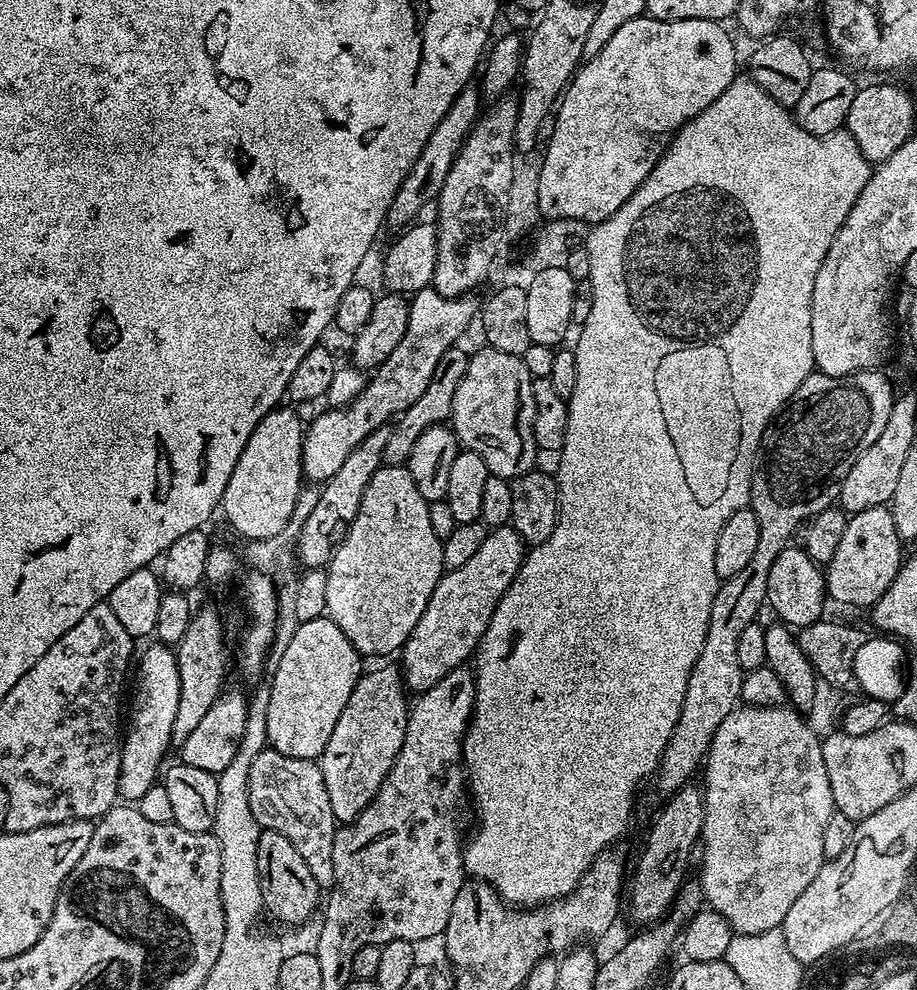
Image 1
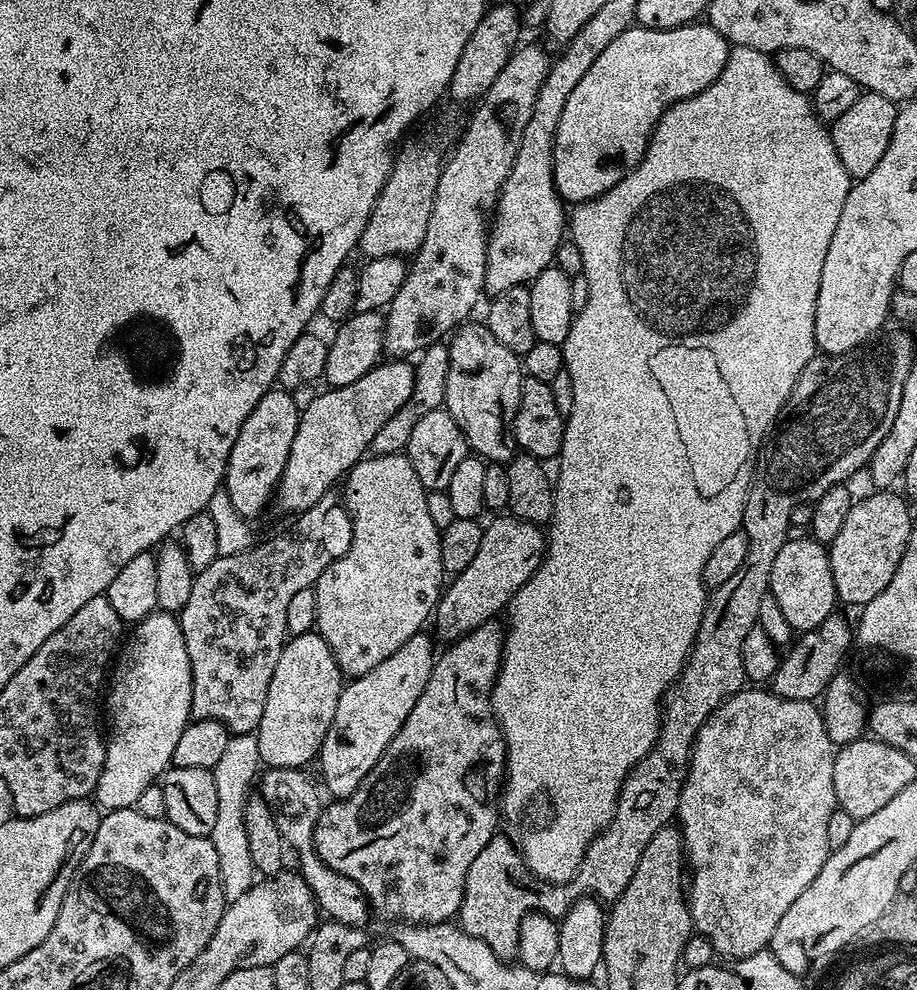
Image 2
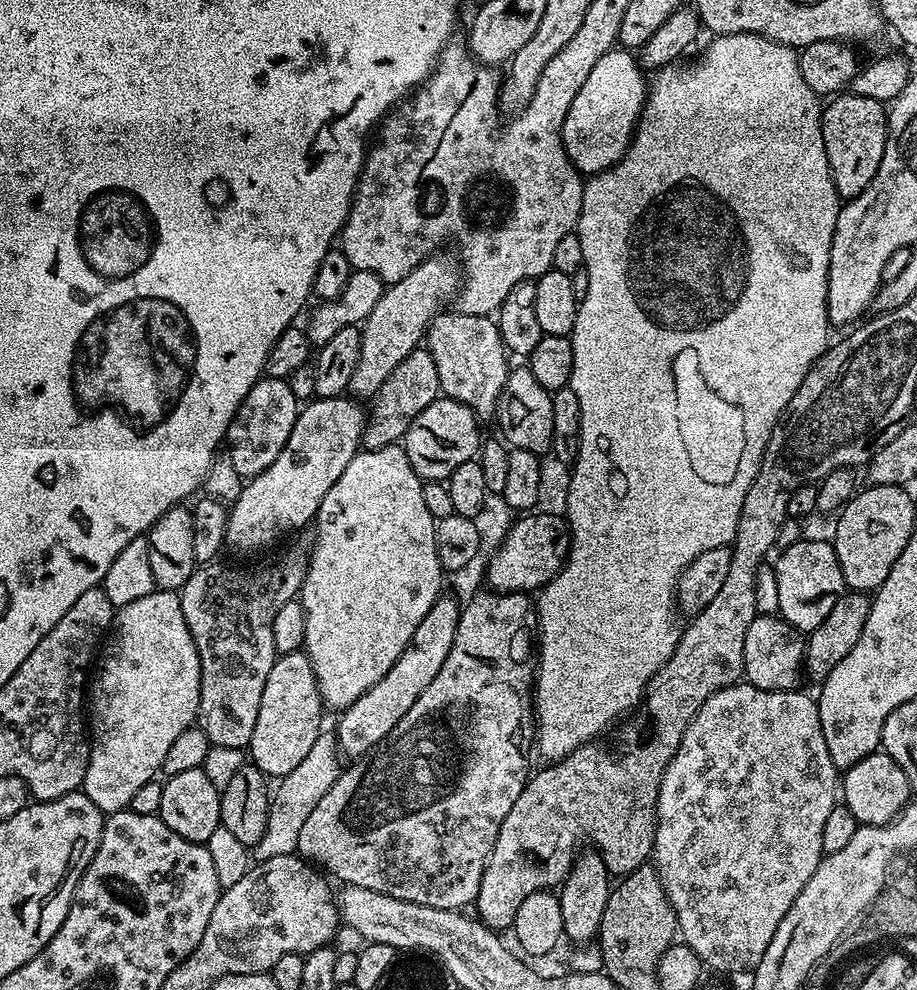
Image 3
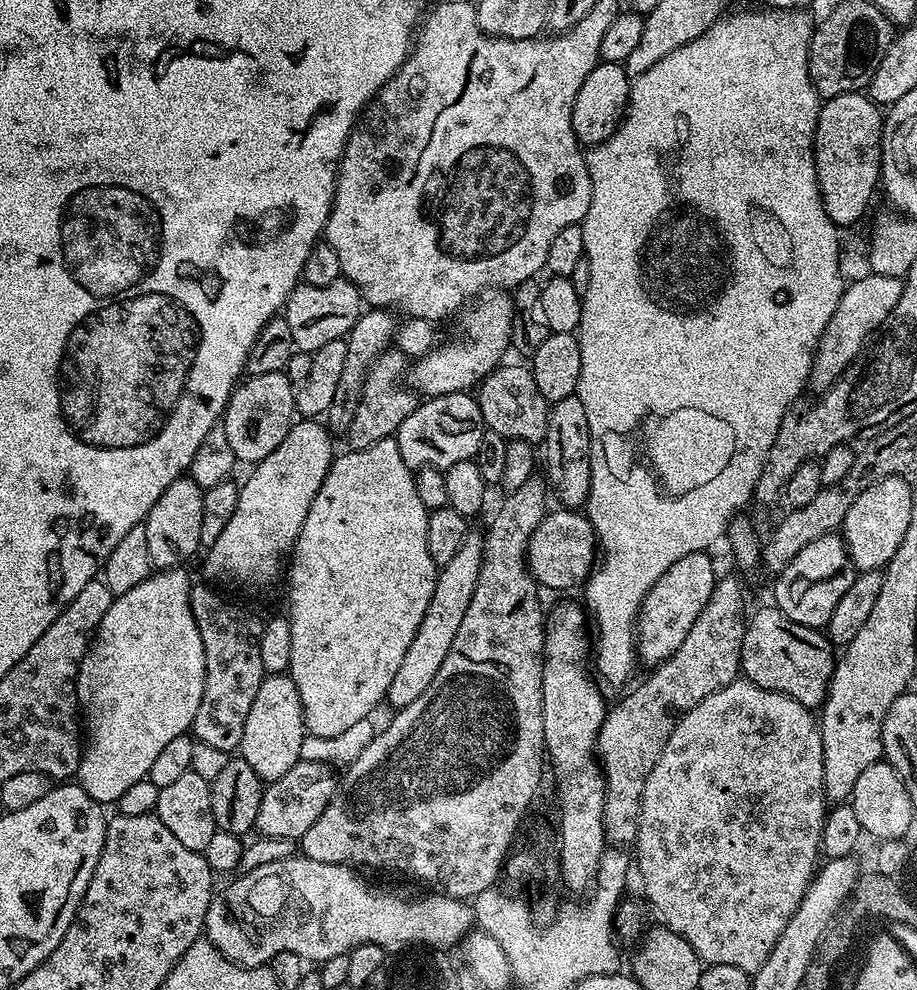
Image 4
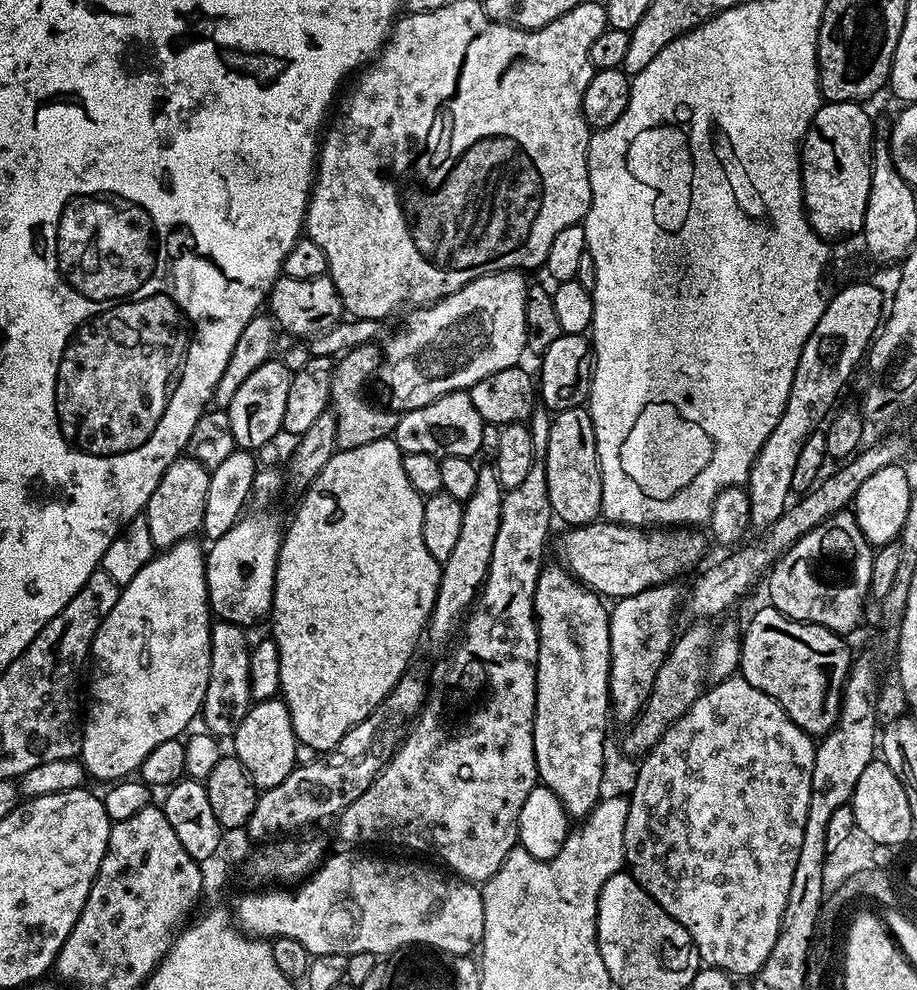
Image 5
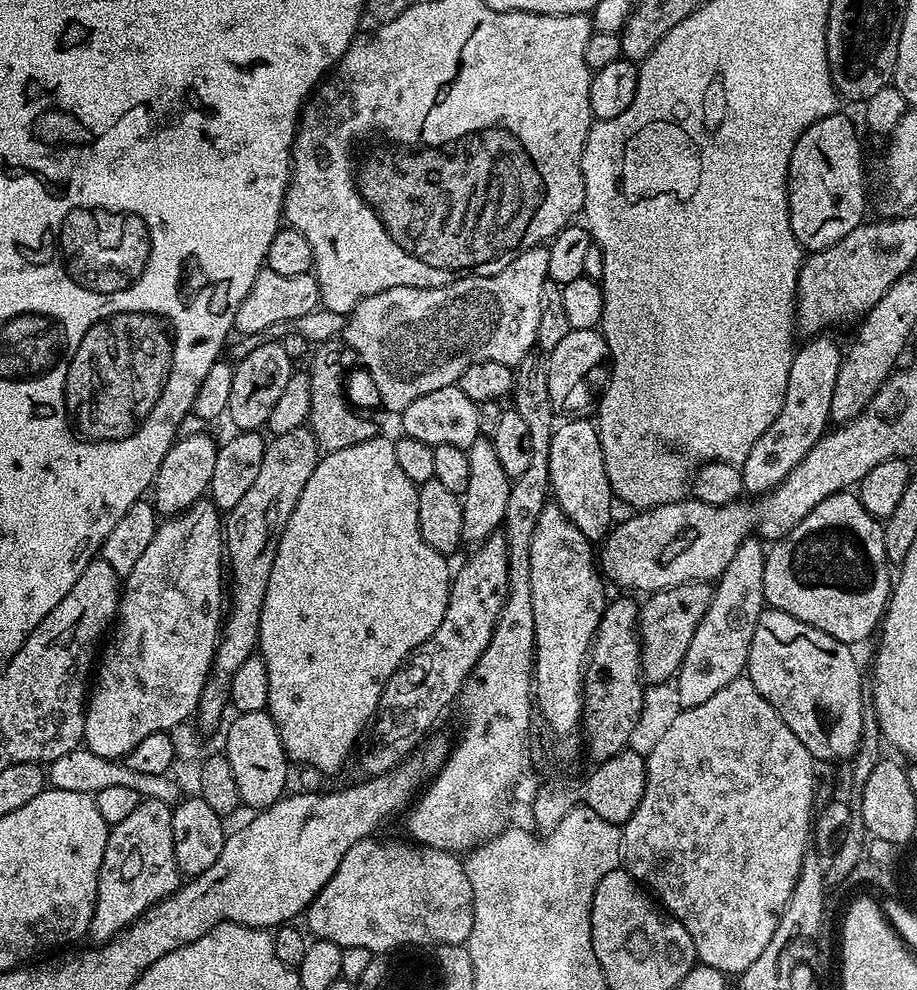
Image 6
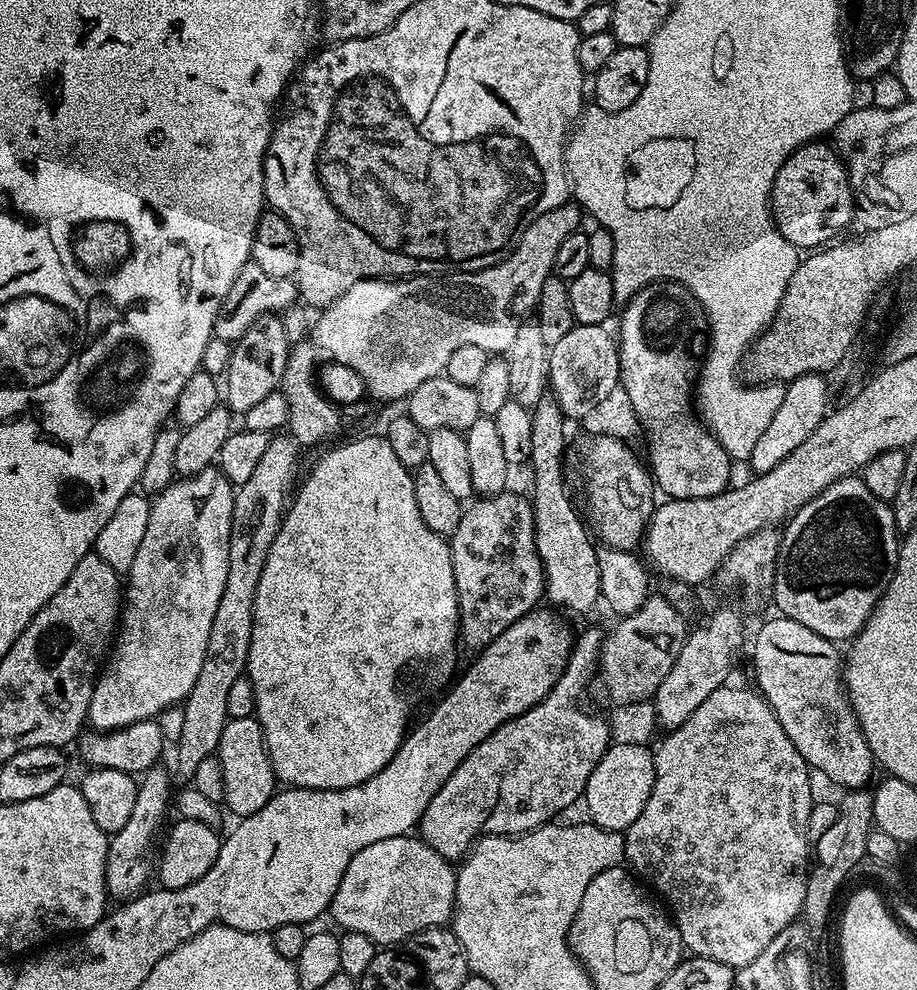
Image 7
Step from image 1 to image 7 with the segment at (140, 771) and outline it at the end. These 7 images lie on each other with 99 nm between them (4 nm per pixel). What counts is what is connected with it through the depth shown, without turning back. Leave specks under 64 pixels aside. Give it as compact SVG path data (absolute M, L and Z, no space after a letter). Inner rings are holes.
M216 466L201 468L199 472L173 479L173 481L169 488L161 490L157 500L151 501L152 509L150 522L146 522L146 535L142 537L142 543L138 545L138 554L134 554L134 566L130 566L130 570L126 573L126 603L118 620L114 647L111 649L110 659L103 665L102 671L97 675L96 682L92 686L92 701L88 707L87 723L93 729L102 732L125 728L139 720L150 720L159 717L162 710L177 707L188 697L190 690L194 690L194 682L202 671L202 658L206 658L206 642L210 642L210 626L214 622L215 612L218 611L218 598L222 598L222 586L226 586L226 570L230 558L230 526L234 510L234 486Z

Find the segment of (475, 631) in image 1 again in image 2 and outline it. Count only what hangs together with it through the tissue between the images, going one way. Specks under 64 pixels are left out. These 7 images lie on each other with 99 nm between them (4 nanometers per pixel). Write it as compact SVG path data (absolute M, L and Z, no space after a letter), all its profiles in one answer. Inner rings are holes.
M500 514L493 524L490 522L484 524L484 541L480 543L478 546L478 558L473 558L470 562L470 566L466 566L466 570L462 570L458 574L458 578L453 579L456 580L452 584L452 588L445 587L442 592L442 602L437 604L436 611L434 613L434 624L436 620L436 632L435 635L437 637L445 636L445 641L451 642L453 640L459 640L461 636L465 636L469 630L477 628L478 626L482 626L486 622L492 622L497 619L496 615L503 613L505 609L507 609L508 604L514 598L514 594L516 593L517 588L522 587L525 580L528 580L532 577L532 573L538 570L538 566L540 565L541 559L546 551L546 536L542 531L541 525L539 524L531 524L530 522L526 522L525 520L519 520L517 516L513 516L511 514Z

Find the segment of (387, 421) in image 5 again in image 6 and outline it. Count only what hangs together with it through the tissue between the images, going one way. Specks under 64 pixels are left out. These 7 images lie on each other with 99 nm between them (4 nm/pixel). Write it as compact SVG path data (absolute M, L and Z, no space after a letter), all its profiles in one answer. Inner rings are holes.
M340 338L328 340L323 346L317 347L307 361L306 371L310 378L310 412L307 427L311 428L321 453L347 450L348 447L358 446L358 442L366 442L378 434L375 422L359 416L344 397L344 375L347 374L348 367L356 363L356 353Z

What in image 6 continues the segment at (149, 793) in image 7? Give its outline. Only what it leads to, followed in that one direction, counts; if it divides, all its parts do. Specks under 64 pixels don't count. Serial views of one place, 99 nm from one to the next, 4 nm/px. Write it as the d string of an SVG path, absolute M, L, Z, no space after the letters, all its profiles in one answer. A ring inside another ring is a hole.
M141 799L130 818L122 818L122 822L111 825L106 838L106 854L102 854L102 866L98 874L98 890L92 921L87 930L93 941L107 942L113 940L123 930L128 928L143 912L153 908L160 900L165 900L170 894L180 889L182 873L174 858L174 830L172 829L173 805L166 802Z

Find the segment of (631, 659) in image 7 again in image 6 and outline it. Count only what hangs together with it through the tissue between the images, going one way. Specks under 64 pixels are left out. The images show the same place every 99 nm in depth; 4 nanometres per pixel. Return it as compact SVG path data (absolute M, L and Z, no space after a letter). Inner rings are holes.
M692 580L673 588L653 591L645 604L638 608L638 635L640 637L640 675L649 685L671 681L680 670L690 638L698 630L698 622L706 614L712 601L713 585L703 580Z

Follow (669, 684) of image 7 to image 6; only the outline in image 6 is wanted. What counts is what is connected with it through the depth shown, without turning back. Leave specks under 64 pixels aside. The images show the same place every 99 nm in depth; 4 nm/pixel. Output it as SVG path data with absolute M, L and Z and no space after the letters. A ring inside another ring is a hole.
M759 539L741 540L738 551L730 558L730 566L719 573L710 606L702 622L698 622L698 630L694 630L694 638L690 638L690 650L686 650L686 658L682 658L680 670L674 677L682 709L702 706L702 702L718 694L722 686L730 686L730 682L745 675L754 626L758 626L758 618L766 611L765 555L765 545Z

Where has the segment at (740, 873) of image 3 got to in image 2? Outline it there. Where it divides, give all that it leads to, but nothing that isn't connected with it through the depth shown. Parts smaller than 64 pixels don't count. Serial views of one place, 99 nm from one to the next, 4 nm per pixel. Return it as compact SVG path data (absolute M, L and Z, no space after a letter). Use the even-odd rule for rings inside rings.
M748 686L735 692L730 699L712 712L708 721L700 727L692 747L692 759L688 762L688 777L680 795L678 824L684 833L684 854L690 869L690 883L686 888L688 909L692 915L692 927L710 942L717 957L729 956L732 962L744 960L750 954L758 954L769 947L778 922L786 915L802 892L817 878L818 872L828 860L830 849L826 842L826 826L830 823L830 814L838 806L834 794L834 758L836 752L830 734L826 734L824 713L813 701L791 700L775 696L771 690L760 686Z

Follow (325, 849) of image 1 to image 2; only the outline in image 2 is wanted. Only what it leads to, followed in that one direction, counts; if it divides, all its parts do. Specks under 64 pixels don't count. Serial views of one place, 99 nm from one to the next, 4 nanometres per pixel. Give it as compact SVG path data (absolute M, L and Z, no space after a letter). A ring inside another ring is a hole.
M268 768L259 777L258 794L266 802L266 806L270 806L270 810L274 814L274 822L278 822L278 830L282 834L285 845L291 851L292 848L296 851L296 856L300 859L300 865L298 865L300 877L310 886L316 899L317 909L323 915L325 912L328 915L325 917L329 921L338 924L345 924L351 928L367 925L368 916L370 917L370 905L364 896L362 886L358 886L358 882L338 874L338 870L326 866L326 862L322 862L322 858L316 853L312 835L322 811L321 789L318 787L317 781L315 779L312 781L306 773L307 771L298 768Z

